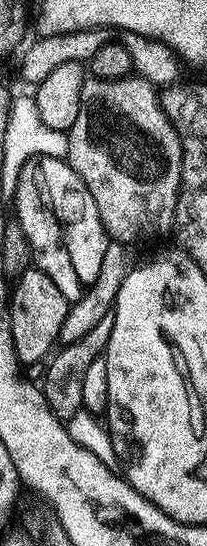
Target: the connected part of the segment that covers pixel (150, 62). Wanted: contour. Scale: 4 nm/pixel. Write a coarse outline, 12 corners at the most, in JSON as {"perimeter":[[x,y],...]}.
{"perimeter":[[104,26],[42,35],[23,53],[20,75],[40,84],[64,63],[124,46],[137,76],[171,85],[180,60],[160,40]]}

